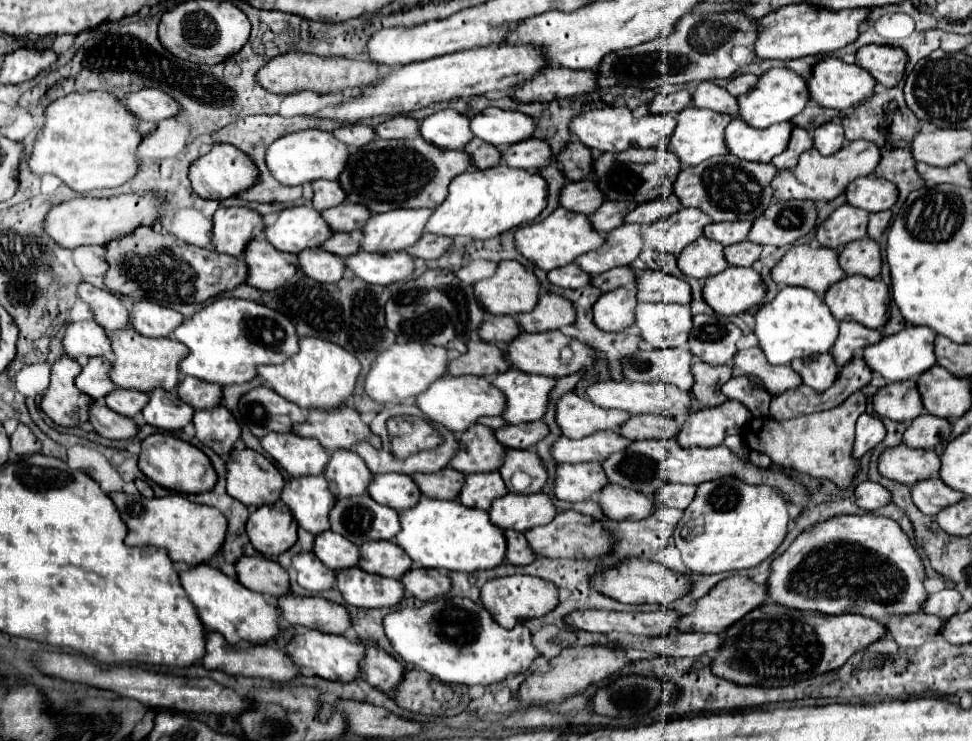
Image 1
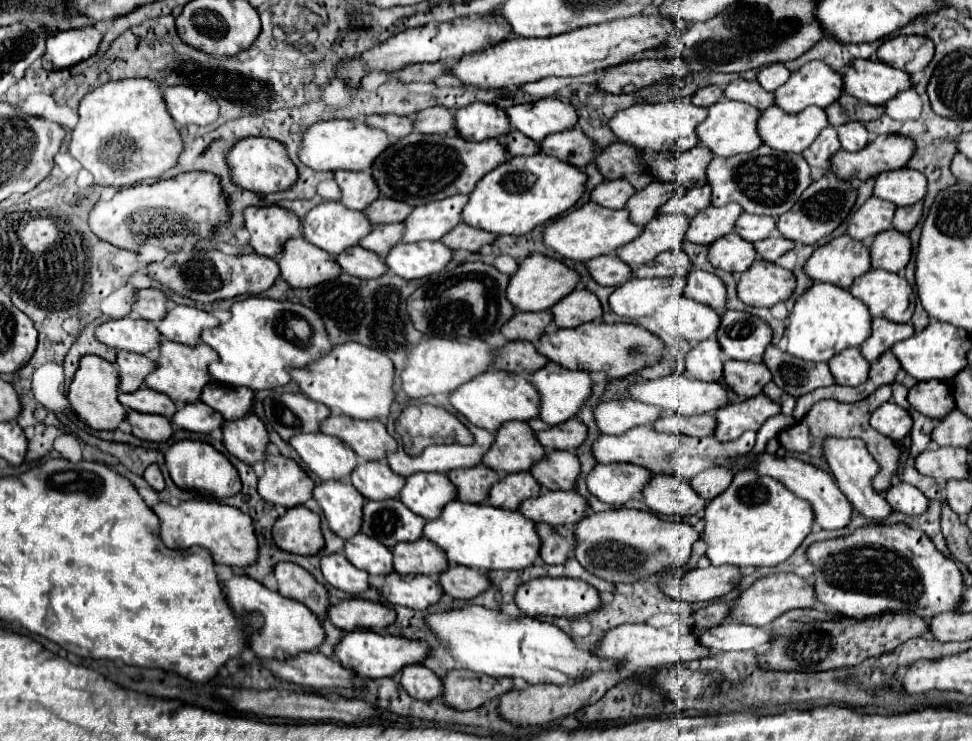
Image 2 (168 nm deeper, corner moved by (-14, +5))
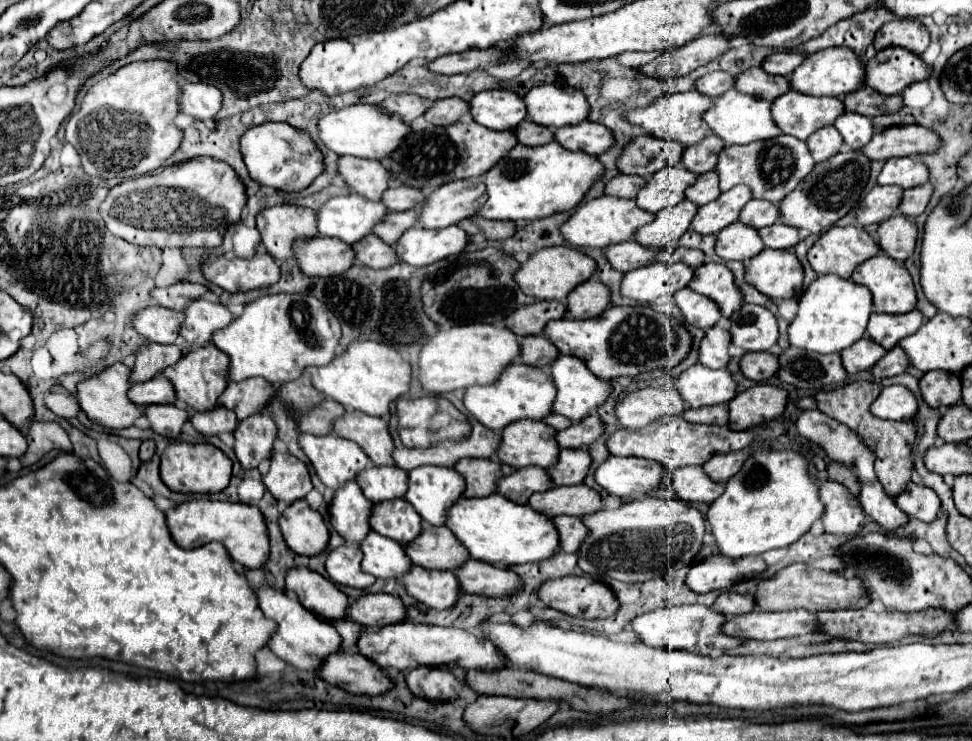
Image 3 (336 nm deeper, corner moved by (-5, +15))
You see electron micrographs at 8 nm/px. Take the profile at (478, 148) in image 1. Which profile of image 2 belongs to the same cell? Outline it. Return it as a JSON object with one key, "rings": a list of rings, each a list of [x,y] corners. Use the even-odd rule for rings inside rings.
{"rings":[[[510,130],[508,134],[504,134],[502,144],[504,144],[504,148],[506,148],[506,152],[510,156],[532,156],[532,154],[540,152],[540,148],[538,148],[538,144],[534,140],[522,136],[516,130]]]}

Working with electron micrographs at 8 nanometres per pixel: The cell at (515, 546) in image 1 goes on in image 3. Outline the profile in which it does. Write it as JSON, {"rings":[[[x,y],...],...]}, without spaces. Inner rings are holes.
{"rings":[[[555,516],[555,526],[559,528],[561,536],[561,550],[563,552],[577,552],[587,538],[587,526],[583,524],[581,516]]]}

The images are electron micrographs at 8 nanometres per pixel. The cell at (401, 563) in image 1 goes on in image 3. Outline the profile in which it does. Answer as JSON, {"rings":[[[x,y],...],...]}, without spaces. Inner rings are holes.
{"rings":[[[423,522],[423,534],[405,546],[413,564],[425,570],[451,570],[457,572],[469,560],[467,548],[455,540],[447,526],[431,526]]]}

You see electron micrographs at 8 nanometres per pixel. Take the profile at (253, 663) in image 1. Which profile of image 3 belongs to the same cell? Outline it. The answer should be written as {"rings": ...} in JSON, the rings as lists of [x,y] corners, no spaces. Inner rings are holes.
{"rings":[[[349,652],[331,654],[317,672],[317,676],[351,694],[379,696],[393,690],[395,686],[387,670],[377,668],[377,664],[363,654]]]}

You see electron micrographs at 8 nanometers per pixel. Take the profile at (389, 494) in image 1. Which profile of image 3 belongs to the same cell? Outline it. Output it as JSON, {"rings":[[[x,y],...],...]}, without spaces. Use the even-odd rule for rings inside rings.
{"rings":[[[419,466],[409,472],[405,500],[433,526],[445,526],[447,508],[463,494],[463,476],[453,468]]]}

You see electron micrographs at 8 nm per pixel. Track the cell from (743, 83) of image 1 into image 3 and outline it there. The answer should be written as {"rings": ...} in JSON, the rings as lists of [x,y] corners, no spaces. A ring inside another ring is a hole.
{"rings":[[[785,50],[785,52],[775,52],[769,58],[765,58],[763,68],[769,74],[779,74],[779,76],[791,76],[791,72],[807,58],[807,54],[795,52],[795,50]]]}

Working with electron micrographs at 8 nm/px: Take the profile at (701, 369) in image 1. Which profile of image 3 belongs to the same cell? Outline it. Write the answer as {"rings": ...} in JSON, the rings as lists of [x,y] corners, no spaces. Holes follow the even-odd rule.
{"rings":[[[749,352],[741,358],[741,370],[755,382],[765,382],[779,370],[779,358],[771,352]]]}

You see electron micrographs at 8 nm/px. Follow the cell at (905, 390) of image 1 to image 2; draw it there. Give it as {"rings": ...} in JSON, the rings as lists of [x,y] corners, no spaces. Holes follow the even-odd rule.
{"rings":[[[926,380],[908,390],[908,404],[924,416],[940,420],[954,408],[954,400],[946,382]]]}

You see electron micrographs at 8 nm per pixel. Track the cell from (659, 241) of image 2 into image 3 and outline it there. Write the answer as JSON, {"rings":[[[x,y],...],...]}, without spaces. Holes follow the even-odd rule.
{"rings":[[[683,200],[683,204],[665,208],[655,214],[653,222],[639,228],[633,240],[651,248],[675,246],[679,238],[691,228],[691,220],[695,218],[697,210],[699,206],[691,204],[691,200]]]}

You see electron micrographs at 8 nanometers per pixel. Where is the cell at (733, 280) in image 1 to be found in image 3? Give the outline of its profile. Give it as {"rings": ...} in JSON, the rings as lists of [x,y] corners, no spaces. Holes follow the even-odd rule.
{"rings":[[[765,248],[749,262],[745,280],[771,300],[795,298],[803,288],[803,266],[789,250]]]}

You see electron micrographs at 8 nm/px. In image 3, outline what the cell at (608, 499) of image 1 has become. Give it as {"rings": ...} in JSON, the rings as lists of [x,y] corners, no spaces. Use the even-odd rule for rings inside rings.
{"rings":[[[685,466],[675,470],[671,486],[685,502],[713,502],[725,492],[725,484],[711,480],[701,466]]]}

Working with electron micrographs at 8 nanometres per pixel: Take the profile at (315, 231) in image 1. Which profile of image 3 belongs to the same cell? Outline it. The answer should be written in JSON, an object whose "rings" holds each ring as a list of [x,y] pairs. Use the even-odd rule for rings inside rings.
{"rings":[[[357,194],[331,198],[319,210],[319,234],[341,238],[347,244],[355,244],[363,236],[373,234],[375,224],[383,222],[389,208],[381,202],[367,200]]]}

